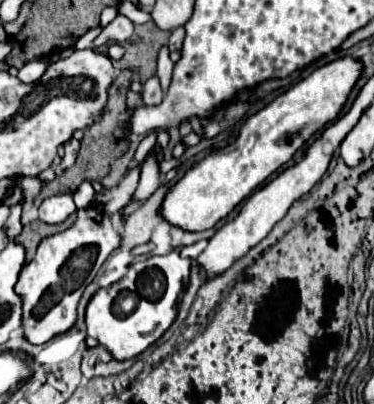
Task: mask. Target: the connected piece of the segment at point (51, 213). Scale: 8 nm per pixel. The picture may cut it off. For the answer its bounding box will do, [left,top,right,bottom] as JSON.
[40,195,76,225]

